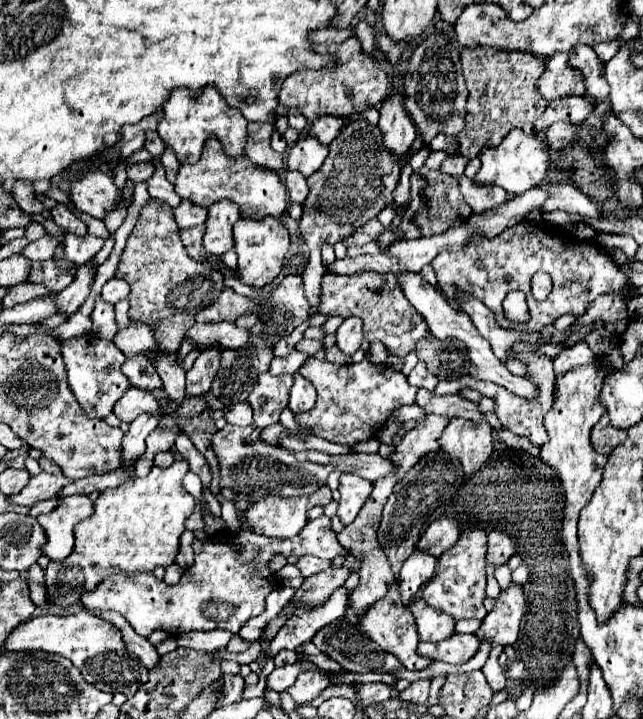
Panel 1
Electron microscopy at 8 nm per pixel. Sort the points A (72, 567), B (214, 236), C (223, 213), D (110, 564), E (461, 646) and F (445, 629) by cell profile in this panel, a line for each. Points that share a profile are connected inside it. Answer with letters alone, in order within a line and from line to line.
A D
B C
E
F

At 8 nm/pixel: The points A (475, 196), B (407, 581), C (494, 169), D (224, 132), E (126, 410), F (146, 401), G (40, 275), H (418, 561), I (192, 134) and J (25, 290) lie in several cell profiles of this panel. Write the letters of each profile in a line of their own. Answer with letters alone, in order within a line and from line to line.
A
B H
C
D I
E F
G
J

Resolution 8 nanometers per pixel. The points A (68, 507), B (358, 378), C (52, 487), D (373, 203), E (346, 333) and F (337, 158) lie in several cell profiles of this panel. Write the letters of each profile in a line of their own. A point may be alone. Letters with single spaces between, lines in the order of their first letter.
A
B
C
D F
E

